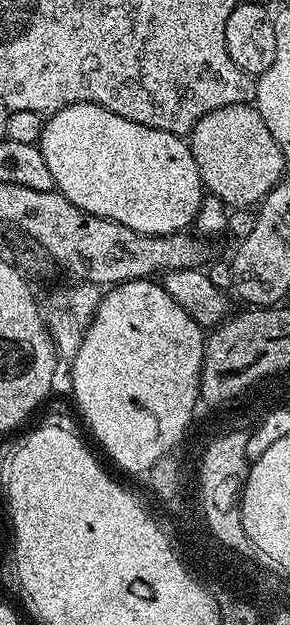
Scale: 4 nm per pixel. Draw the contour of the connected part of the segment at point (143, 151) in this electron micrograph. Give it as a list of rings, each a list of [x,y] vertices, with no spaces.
[[[76,103],[46,118],[39,146],[47,169],[51,169],[54,188],[95,217],[110,219],[141,234],[167,235],[184,232],[199,213],[203,198],[199,165],[195,165],[195,157],[182,136],[135,125],[135,121],[127,121],[127,117],[119,117],[94,103]]]

